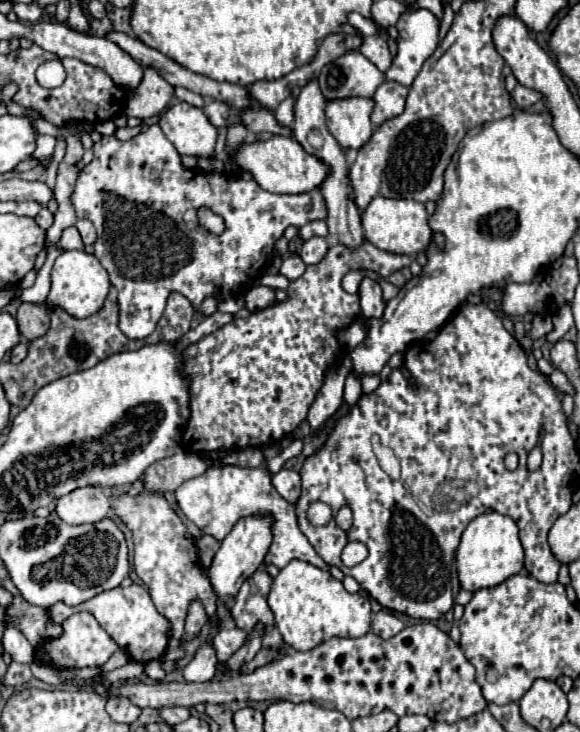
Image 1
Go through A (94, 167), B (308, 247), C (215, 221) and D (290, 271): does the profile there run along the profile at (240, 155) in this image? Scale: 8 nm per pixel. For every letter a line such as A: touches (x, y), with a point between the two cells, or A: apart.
A: touches (280, 193)
B: apart
C: apart
D: apart

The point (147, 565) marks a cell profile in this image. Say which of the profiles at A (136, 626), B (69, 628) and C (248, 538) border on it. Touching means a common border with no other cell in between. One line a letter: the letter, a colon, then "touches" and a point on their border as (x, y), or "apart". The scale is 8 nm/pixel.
A: touches (158, 611)
B: apart
C: touches (211, 586)

